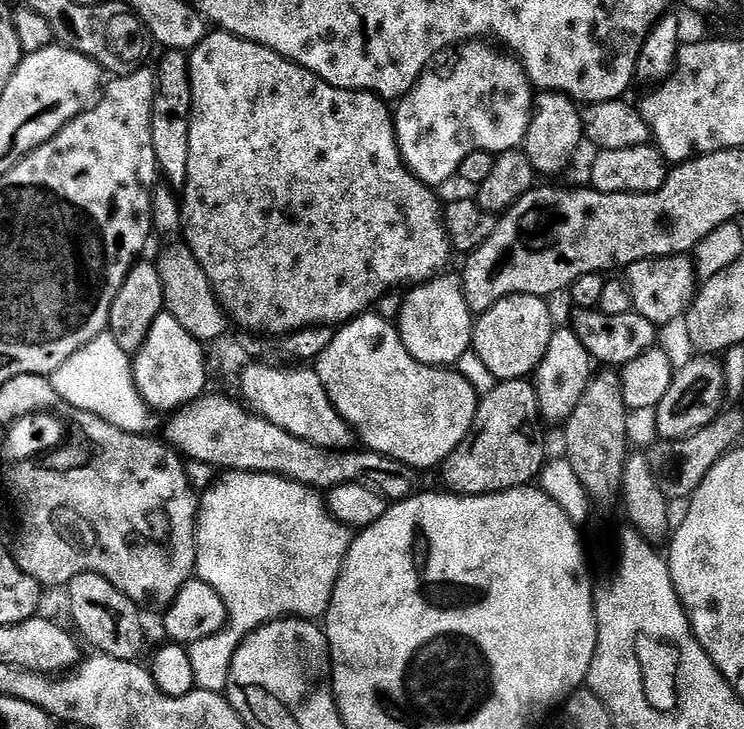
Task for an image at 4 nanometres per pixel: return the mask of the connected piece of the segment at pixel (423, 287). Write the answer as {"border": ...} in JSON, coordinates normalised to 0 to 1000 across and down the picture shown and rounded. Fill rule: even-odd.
{"border":[[[587,376],[558,391],[539,414],[535,449],[540,471],[554,491],[575,503],[606,506],[634,476],[637,431],[626,414],[624,387],[617,377]]]}

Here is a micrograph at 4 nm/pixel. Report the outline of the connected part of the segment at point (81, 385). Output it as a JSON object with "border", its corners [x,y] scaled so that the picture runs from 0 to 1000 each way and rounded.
{"border":[[[141,458],[116,469],[116,475],[110,475],[110,480],[94,486],[94,491],[89,491],[89,497],[83,497],[83,502],[78,502],[78,508],[70,512],[67,520],[78,546],[87,556],[93,554],[93,561],[126,568],[132,573],[148,579],[148,584],[159,584],[159,590],[175,595],[191,598],[214,594],[214,587],[215,591],[218,587],[216,572],[206,565],[204,558],[185,540],[177,512],[177,497],[179,490],[175,484],[164,480],[164,475],[159,475],[159,469],[153,469],[151,460]]]}

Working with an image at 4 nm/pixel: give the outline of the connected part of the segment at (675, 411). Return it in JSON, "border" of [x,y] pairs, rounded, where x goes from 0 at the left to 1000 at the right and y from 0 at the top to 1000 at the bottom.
{"border":[[[934,492],[907,509],[901,535],[895,535],[895,546],[890,546],[890,551],[879,562],[882,593],[888,605],[919,604],[933,593],[942,593],[974,558],[973,513],[969,505],[958,492]]]}

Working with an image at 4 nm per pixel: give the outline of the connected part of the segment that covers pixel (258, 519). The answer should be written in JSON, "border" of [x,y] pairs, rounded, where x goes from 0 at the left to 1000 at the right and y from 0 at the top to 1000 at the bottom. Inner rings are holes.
{"border":[[[302,646],[296,658],[280,676],[267,682],[269,706],[263,709],[263,789],[262,794],[277,798],[293,815],[304,834],[305,849],[301,860],[293,863],[282,875],[272,875],[272,881],[261,881],[253,889],[255,897],[255,914],[261,914],[261,936],[263,944],[270,949],[294,949],[300,951],[306,942],[309,930],[309,914],[320,886],[341,864],[347,864],[355,856],[362,856],[370,850],[383,848],[402,848],[405,850],[423,852],[426,848],[434,848],[441,840],[441,833],[449,815],[449,804],[454,798],[454,787],[462,775],[462,761],[473,748],[476,735],[469,726],[454,717],[441,704],[437,687],[430,686],[423,674],[410,669],[407,664],[397,664],[392,658],[382,658],[376,653],[363,653],[356,647],[308,647]]]}

